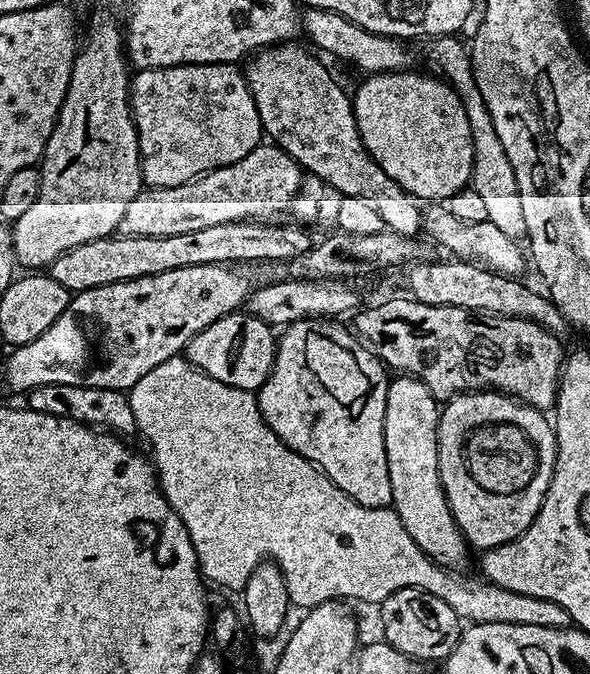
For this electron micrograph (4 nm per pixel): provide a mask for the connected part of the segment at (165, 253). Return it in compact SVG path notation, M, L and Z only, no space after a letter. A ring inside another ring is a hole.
M239 220L226 222L222 226L206 226L206 230L190 230L190 234L170 234L162 238L149 236L122 236L113 234L103 240L86 242L74 250L59 256L53 264L49 264L46 272L54 278L54 282L62 282L69 292L75 294L82 290L90 290L94 286L106 286L114 282L126 282L143 276L162 274L166 270L182 270L182 266L206 266L207 264L223 264L225 266L248 266L244 264L272 264L275 260L287 262L297 260L306 254L310 247L310 239L296 224L272 224L276 222L255 222Z

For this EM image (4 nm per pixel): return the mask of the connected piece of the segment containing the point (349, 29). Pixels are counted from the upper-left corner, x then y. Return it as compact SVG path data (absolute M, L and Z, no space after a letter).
M304 8L302 32L305 37L308 35L307 43L313 49L321 48L321 50L316 50L321 53L329 52L330 55L337 56L338 59L345 60L346 63L353 64L356 68L361 68L364 74L402 72L411 65L408 63L411 62L412 56L408 53L408 48L404 45L407 43L403 39L374 34L370 30L350 22L350 18L342 18L342 14L334 14L321 8Z

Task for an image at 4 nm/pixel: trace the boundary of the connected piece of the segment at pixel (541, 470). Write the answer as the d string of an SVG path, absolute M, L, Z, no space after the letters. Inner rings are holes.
M495 390L461 392L443 405L438 434L438 470L454 522L473 549L497 548L517 540L532 525L556 465L556 433L543 411Z

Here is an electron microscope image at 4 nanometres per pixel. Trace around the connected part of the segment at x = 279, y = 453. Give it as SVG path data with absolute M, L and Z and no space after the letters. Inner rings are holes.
M183 355L162 362L162 366L154 366L154 370L150 370L150 374L142 374L142 378L138 378L136 385L127 389L126 395L130 402L130 410L134 410L137 429L141 433L144 431L145 438L152 443L153 453L151 452L151 455L154 457L154 467L158 473L160 490L178 514L178 518L182 518L182 522L190 534L190 542L196 551L196 561L200 563L200 571L209 581L212 579L214 583L221 584L224 588L242 590L246 586L250 574L254 574L256 567L265 558L271 558L282 570L289 601L295 607L297 604L300 610L317 608L319 604L324 604L328 600L344 602L361 600L364 604L379 606L384 603L386 598L390 598L390 594L394 594L398 590L421 588L423 592L429 592L442 598L442 602L446 602L450 606L450 610L454 610L460 615L461 621L464 622L473 624L506 622L514 626L550 626L551 628L567 628L572 624L570 614L566 614L566 610L562 610L562 606L558 606L558 602L550 602L546 598L530 598L530 594L514 594L514 590L502 590L498 585L487 582L466 584L462 579L452 577L455 575L449 569L435 564L416 545L414 538L410 538L410 534L406 534L406 526L402 526L402 518L398 518L395 508L391 506L367 508L354 502L354 498L350 498L342 490L333 488L331 480L327 479L315 464L287 448L278 438L278 434L274 434L274 430L270 430L270 426L260 413L259 399L253 393L238 390L234 386L226 386L226 382L218 382L218 378L210 378L210 374L198 370Z

